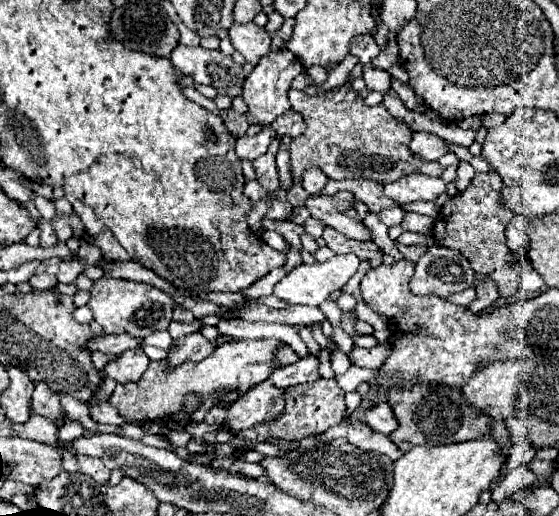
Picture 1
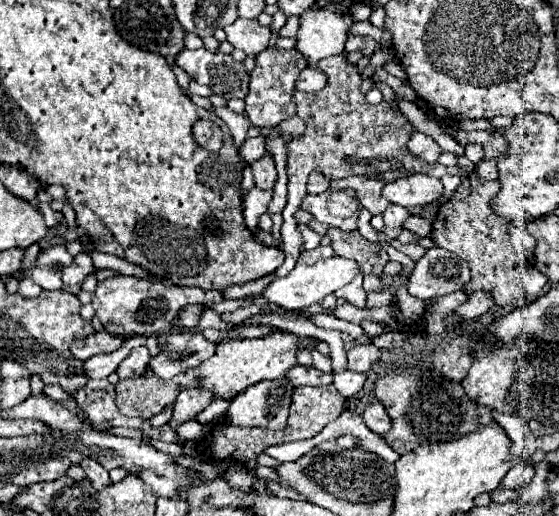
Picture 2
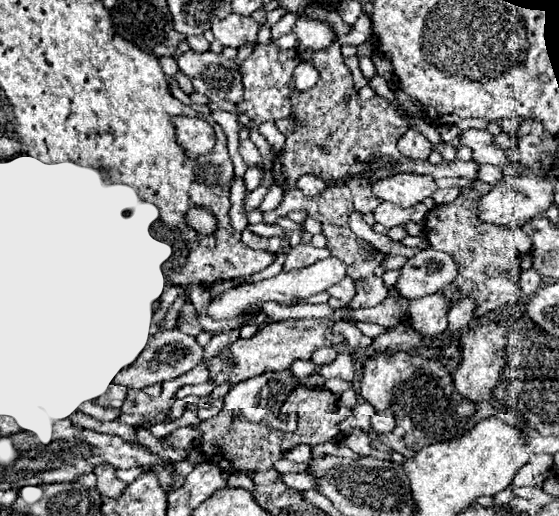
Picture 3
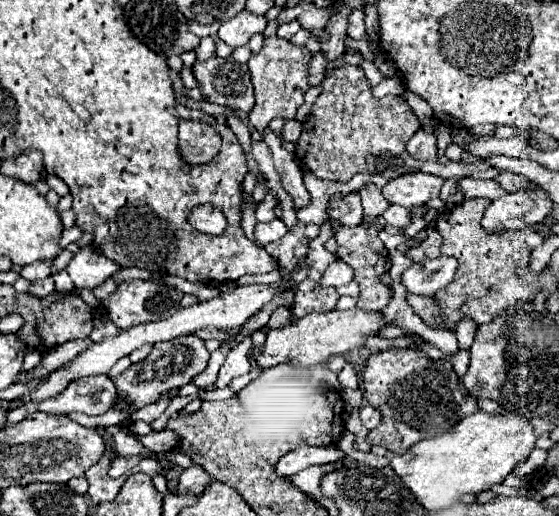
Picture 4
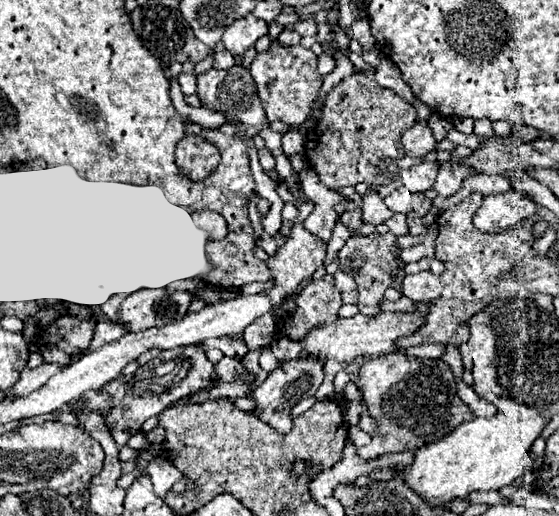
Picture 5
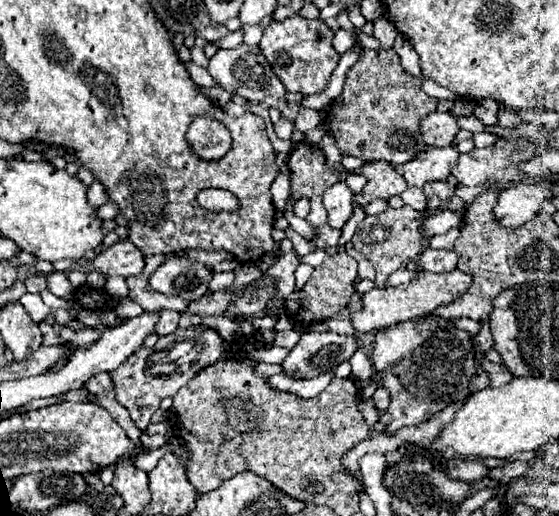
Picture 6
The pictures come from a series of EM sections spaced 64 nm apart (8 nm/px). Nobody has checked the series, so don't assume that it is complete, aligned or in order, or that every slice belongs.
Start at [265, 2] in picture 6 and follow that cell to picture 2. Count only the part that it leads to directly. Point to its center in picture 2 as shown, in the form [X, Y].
[248, 35]

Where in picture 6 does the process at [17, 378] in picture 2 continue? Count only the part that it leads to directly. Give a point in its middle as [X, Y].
[22, 336]

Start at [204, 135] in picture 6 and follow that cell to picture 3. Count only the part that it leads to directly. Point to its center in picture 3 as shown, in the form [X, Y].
[196, 137]

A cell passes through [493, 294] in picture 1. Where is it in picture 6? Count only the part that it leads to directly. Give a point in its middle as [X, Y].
[484, 337]

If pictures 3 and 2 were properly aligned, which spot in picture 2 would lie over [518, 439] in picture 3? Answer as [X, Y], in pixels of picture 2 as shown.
[509, 438]

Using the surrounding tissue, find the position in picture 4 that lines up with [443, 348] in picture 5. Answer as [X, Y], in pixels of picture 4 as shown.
[440, 340]

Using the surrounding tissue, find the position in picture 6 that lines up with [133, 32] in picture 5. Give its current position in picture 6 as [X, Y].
[146, 9]

